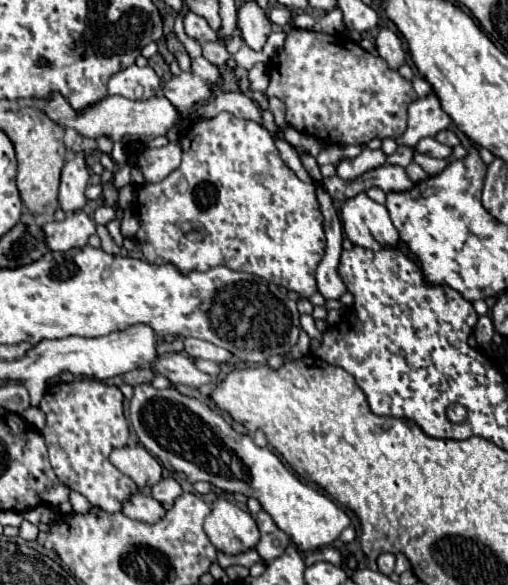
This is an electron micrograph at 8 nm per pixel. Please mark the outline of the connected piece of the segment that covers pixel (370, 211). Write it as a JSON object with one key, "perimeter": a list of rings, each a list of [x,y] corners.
{"perimeter":[[[359,193],[343,203],[341,209],[343,231],[353,245],[365,247],[369,239],[383,247],[397,247],[399,233],[389,219],[385,205],[375,203],[365,193]]]}

